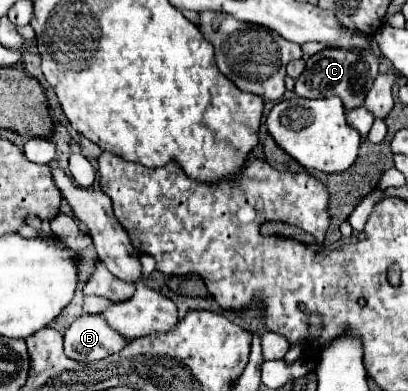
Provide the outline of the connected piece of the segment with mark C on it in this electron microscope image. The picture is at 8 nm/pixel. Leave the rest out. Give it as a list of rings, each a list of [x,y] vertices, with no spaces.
[[[324,49],[312,55],[306,63],[304,73],[296,81],[296,95],[306,99],[320,99],[320,97],[340,97],[346,109],[360,107],[368,89],[372,87],[378,75],[378,59],[372,53],[354,53],[344,49]]]

